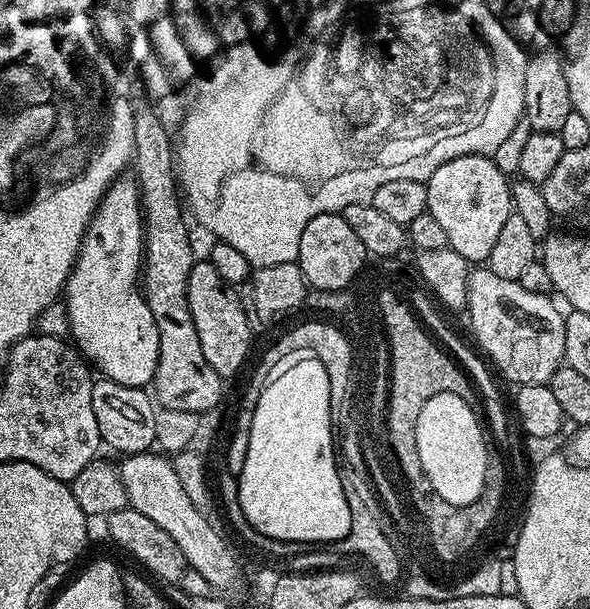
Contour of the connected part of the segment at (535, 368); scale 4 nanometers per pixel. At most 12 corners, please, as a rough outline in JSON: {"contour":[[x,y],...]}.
{"contour":[[471,270],[478,349],[514,384],[564,365],[565,314],[548,295]]}

